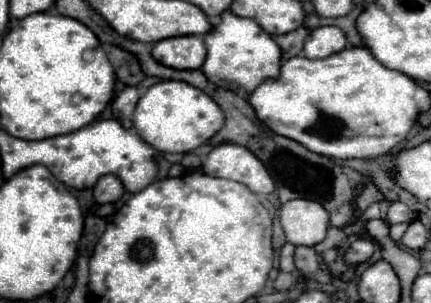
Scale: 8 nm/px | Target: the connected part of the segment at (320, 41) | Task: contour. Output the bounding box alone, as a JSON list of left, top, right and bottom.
[304,26,346,58]

